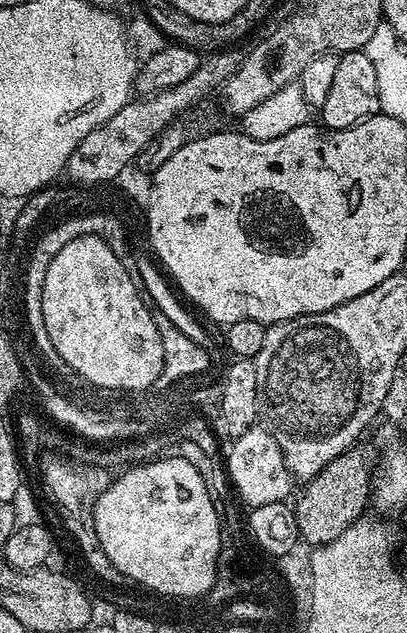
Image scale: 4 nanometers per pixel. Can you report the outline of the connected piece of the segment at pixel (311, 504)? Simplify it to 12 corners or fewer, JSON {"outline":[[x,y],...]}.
{"outline":[[353,447],[294,501],[300,541],[338,539],[365,516],[374,469]]}

